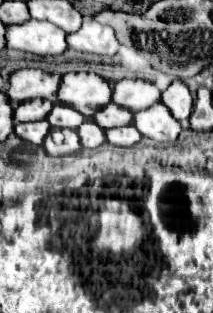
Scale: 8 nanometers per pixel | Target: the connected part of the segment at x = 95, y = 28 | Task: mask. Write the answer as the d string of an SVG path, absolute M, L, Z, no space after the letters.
M84 18L80 30L68 34L66 42L70 48L78 52L90 52L90 54L100 54L100 56L114 56L118 50L118 40L112 28L92 18Z

